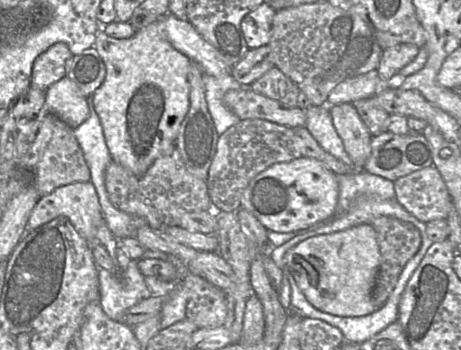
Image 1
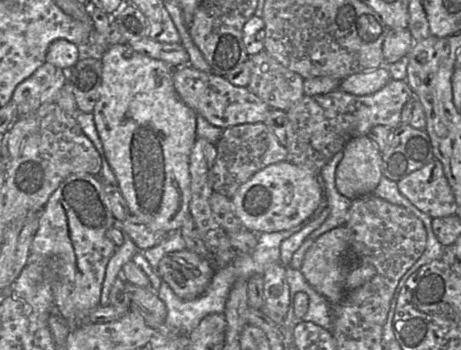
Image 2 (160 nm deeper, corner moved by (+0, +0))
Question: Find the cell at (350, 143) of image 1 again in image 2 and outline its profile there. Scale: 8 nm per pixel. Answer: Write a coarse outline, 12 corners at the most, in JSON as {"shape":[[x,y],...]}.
{"shape":[[368,136],[345,144],[336,187],[351,200],[383,177],[381,152]]}

